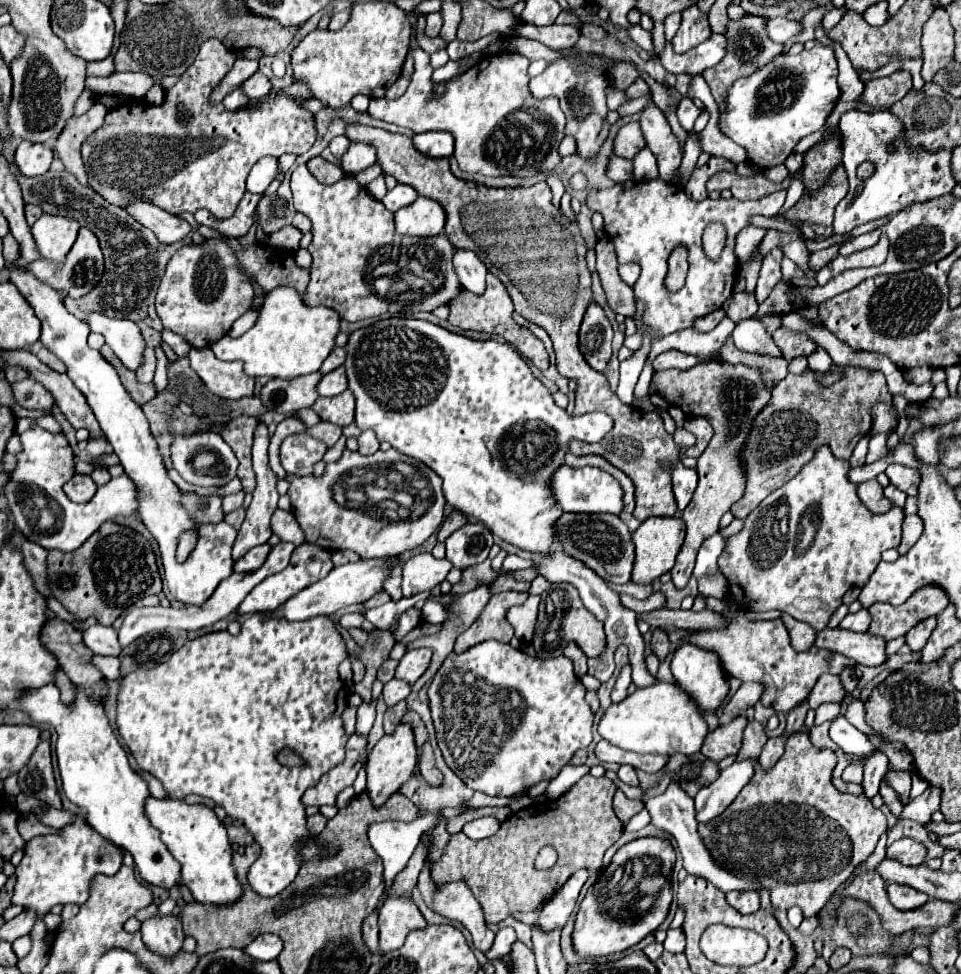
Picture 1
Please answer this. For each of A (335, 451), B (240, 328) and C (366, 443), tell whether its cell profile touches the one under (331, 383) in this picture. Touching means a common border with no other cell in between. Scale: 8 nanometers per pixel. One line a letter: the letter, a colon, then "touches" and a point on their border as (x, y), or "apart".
A: apart
B: apart
C: apart

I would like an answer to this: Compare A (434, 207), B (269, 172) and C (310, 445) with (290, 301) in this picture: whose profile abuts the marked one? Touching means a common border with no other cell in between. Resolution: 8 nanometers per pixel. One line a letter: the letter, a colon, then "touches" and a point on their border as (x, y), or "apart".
A: apart
B: apart
C: apart

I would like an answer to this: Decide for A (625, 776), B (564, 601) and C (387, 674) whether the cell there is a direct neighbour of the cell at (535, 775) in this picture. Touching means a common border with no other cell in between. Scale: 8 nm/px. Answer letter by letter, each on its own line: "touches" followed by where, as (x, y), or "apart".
A: apart
B: touches (548, 657)
C: apart

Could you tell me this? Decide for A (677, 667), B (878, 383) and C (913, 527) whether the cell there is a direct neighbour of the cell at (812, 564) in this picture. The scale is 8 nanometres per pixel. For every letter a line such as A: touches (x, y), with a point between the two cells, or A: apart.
A: apart
B: touches (797, 473)
C: touches (901, 532)

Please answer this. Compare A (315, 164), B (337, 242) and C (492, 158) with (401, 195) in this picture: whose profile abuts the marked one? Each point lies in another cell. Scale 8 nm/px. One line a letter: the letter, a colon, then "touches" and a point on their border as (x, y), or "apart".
A: apart
B: touches (387, 207)
C: apart

